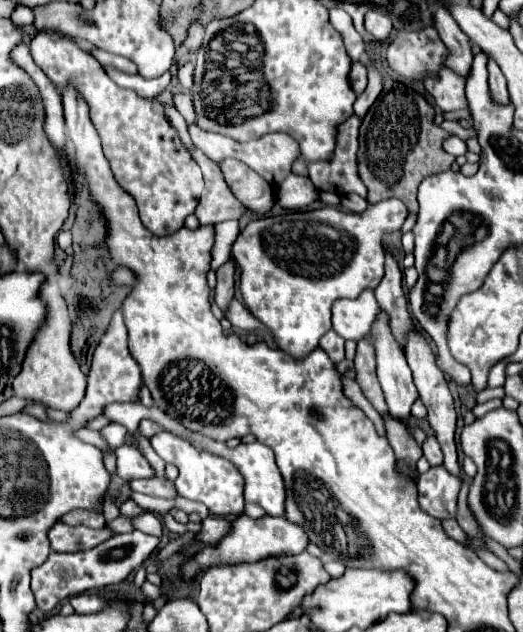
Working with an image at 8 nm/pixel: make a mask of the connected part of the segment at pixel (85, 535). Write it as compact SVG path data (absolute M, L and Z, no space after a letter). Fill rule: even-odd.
M55 522L55 526L49 530L51 550L53 552L81 552L91 550L97 544L111 538L113 532L109 528L91 530L87 526L67 526L61 522Z

